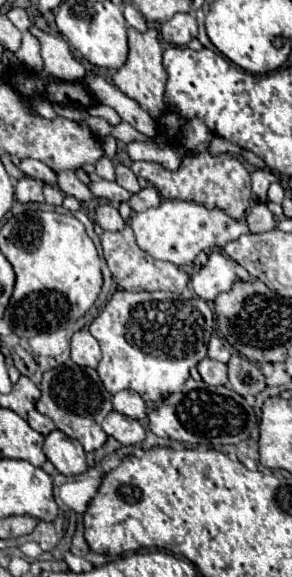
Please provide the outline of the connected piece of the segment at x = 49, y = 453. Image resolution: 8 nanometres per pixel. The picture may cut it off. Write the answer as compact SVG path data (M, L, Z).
M52 431L50 435L46 435L44 441L44 453L48 457L48 461L52 461L52 465L68 477L76 477L80 473L84 473L88 469L86 465L86 455L84 449L78 441L66 437L62 431Z

